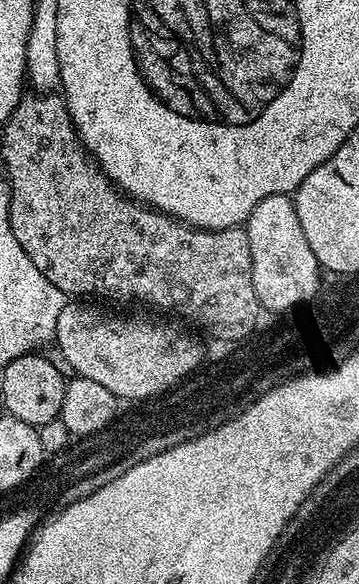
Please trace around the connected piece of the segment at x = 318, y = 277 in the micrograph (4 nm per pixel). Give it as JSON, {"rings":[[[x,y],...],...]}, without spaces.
{"rings":[[[275,195],[266,197],[266,201],[258,201],[254,213],[250,213],[246,230],[250,237],[251,255],[256,259],[256,287],[264,303],[269,307],[288,307],[310,294],[321,294],[322,268],[318,257],[314,257],[314,249],[310,249],[310,241],[306,241],[306,233],[302,233],[302,221],[298,221],[296,204],[289,196]]]}

